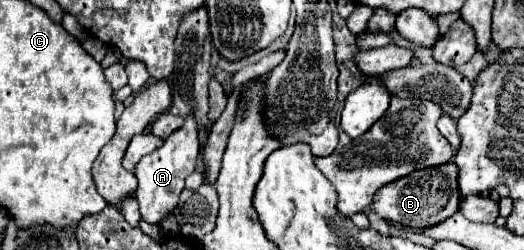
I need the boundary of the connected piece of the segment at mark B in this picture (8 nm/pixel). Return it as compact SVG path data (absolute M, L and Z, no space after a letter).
M455 163L435 165L427 169L413 171L373 195L373 211L385 221L403 225L407 229L423 229L427 225L437 225L439 221L451 217L459 205L459 169Z

